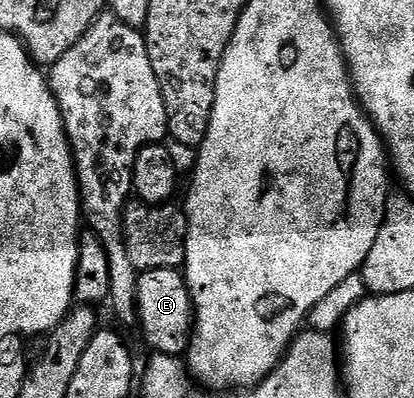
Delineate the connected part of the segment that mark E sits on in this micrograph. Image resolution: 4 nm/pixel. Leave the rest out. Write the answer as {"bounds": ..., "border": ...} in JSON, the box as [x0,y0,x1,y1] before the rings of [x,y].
{"bounds":[137,269,193,358],"border":[[[180,269],[149,270],[140,272],[137,282],[139,295],[139,322],[143,336],[151,350],[179,358],[191,347],[193,309],[187,277]]]}

